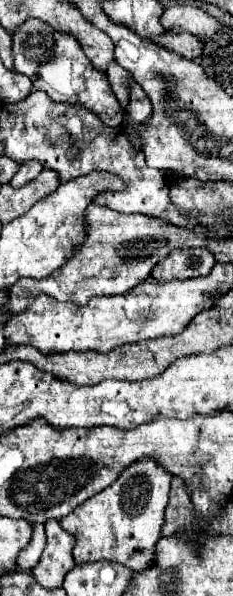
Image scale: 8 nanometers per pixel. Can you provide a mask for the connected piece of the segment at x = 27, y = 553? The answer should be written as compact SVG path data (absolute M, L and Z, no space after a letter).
M35 523L35 525L33 525L33 539L29 541L27 549L23 549L23 551L19 553L17 565L19 565L21 569L25 569L25 571L31 571L33 565L39 563L43 549L45 549L45 529L43 529L41 523Z

